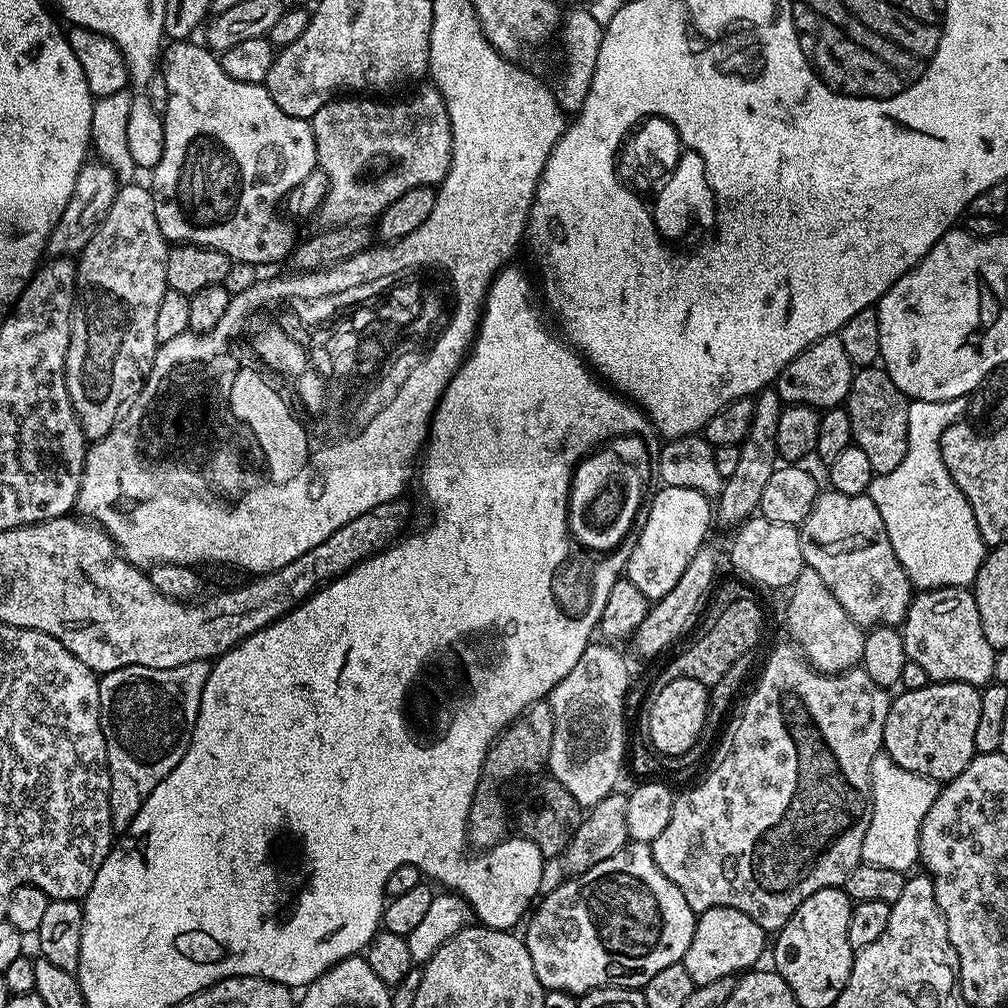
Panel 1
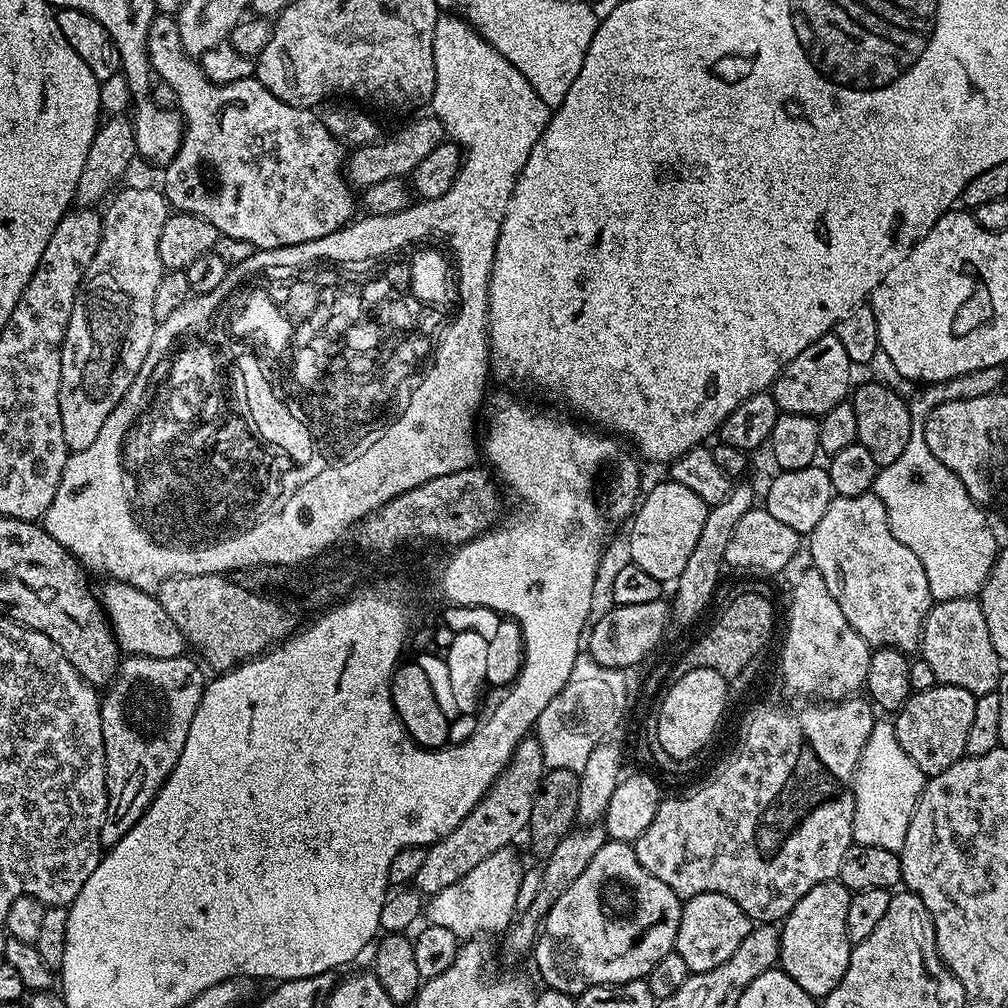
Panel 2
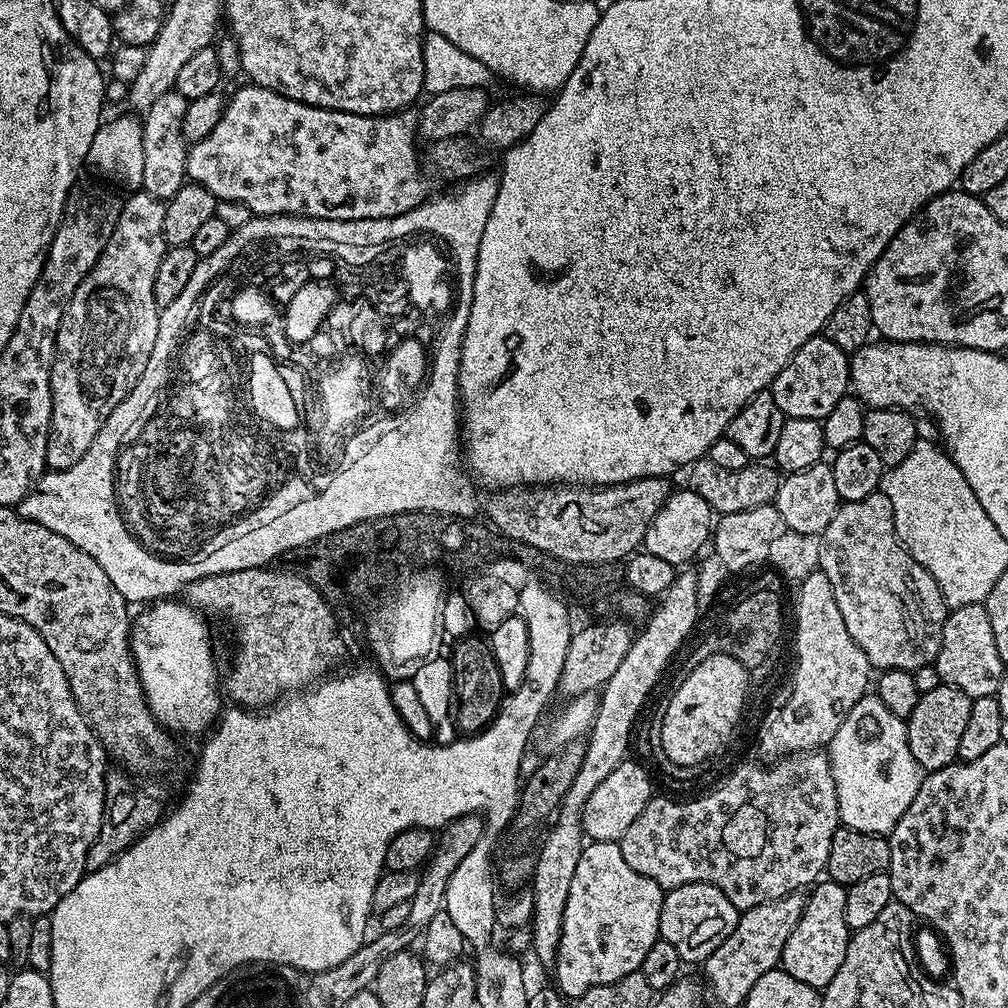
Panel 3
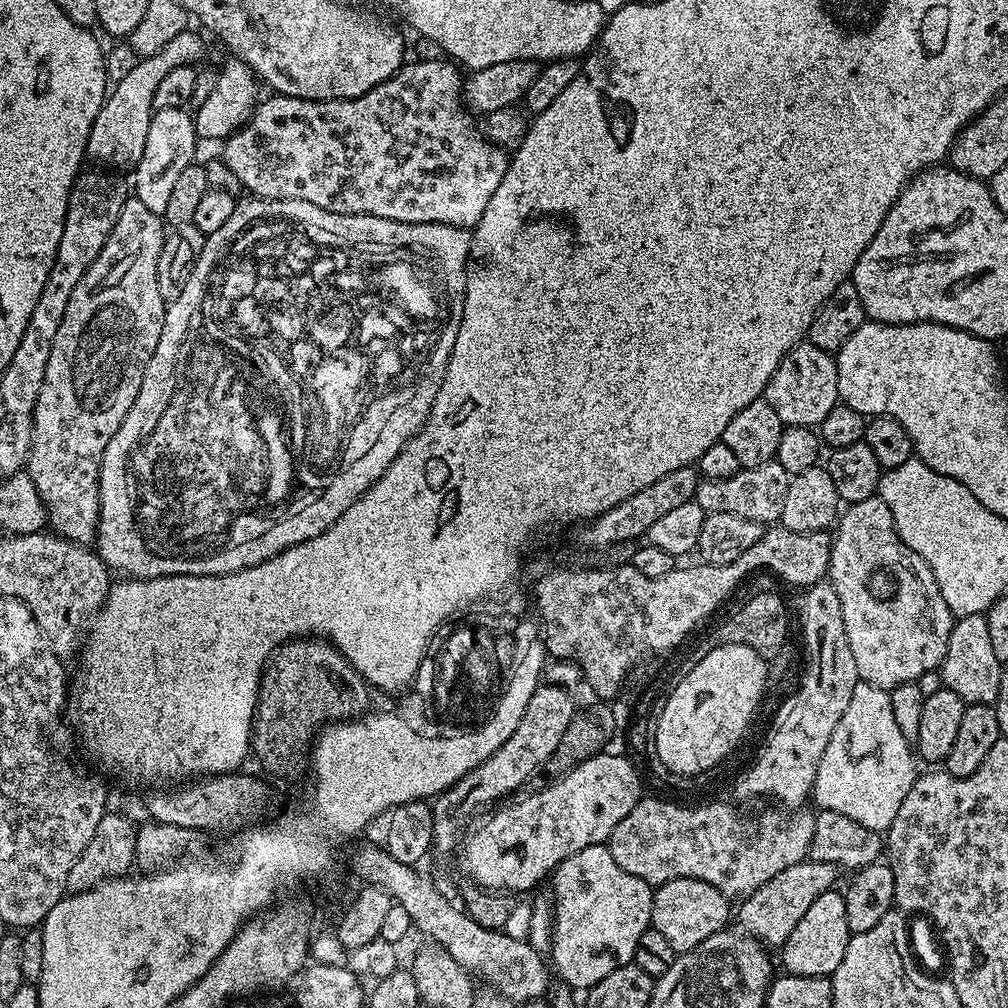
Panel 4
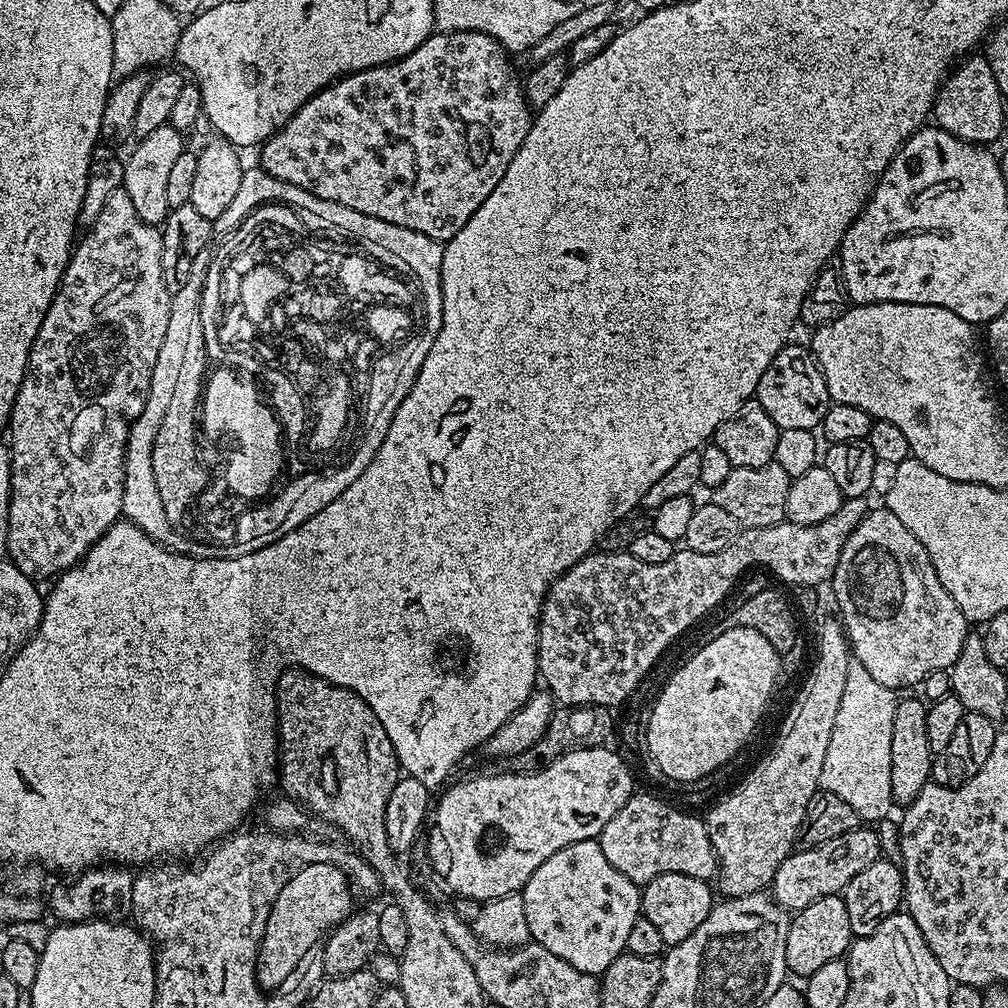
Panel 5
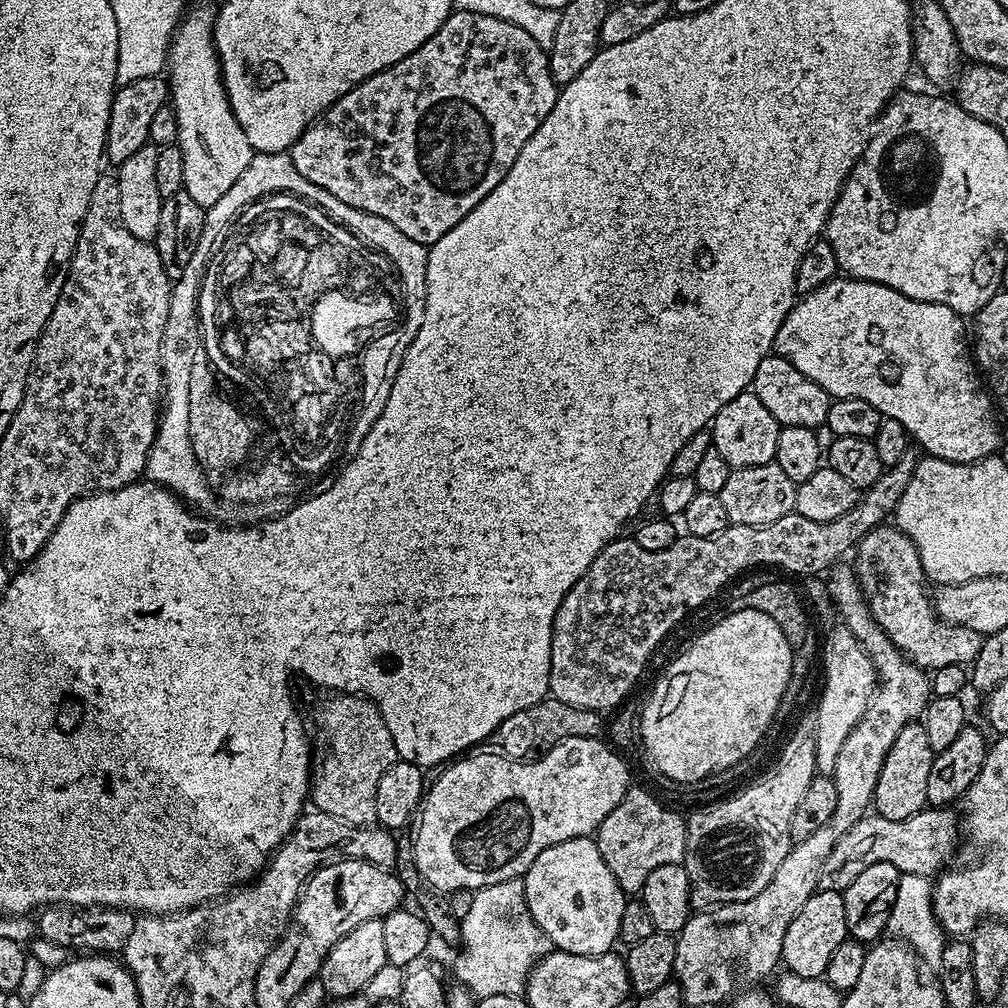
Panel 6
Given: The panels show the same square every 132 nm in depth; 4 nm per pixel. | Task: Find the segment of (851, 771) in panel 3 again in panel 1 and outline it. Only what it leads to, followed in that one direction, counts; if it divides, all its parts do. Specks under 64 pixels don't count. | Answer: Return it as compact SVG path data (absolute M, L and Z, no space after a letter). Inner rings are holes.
M887 754L876 756L872 763L872 817L866 838L862 838L861 861L902 873L917 867L920 827L940 790L941 785L937 781L902 770L902 766L898 766L898 762L891 760Z

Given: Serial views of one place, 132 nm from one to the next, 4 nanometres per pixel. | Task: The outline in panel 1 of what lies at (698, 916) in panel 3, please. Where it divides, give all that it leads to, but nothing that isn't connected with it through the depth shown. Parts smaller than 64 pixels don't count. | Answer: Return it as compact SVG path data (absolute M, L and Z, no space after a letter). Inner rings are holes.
M730 906L708 908L696 918L694 938L690 938L690 950L686 950L682 961L686 974L690 974L693 985L699 986L743 973L759 965L756 963L764 952L764 939L764 928L758 926L750 914L742 914L742 910Z

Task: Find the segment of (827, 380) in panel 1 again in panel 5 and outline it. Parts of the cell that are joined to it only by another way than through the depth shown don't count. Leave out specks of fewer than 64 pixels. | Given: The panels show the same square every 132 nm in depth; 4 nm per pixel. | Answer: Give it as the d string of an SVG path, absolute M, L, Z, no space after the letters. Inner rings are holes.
M789 342L784 349L764 366L764 373L756 387L755 400L764 407L766 414L779 429L816 430L823 425L824 416L828 412L830 397L824 375L820 373L820 365L807 347L797 342Z

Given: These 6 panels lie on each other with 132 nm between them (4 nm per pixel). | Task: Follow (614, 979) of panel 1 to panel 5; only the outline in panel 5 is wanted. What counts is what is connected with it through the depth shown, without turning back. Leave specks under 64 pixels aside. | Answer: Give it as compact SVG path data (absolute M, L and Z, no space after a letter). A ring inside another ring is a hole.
M599 839L574 842L558 854L550 854L534 874L524 883L522 895L526 906L526 926L529 937L540 944L550 954L562 958L562 962L570 962L574 970L582 970L586 974L599 977L618 957L624 955L630 929L642 915L640 906L641 889L626 874L614 870L610 862L606 862L606 854L602 854Z

